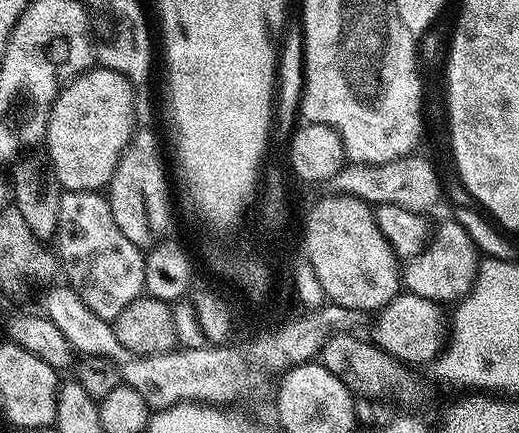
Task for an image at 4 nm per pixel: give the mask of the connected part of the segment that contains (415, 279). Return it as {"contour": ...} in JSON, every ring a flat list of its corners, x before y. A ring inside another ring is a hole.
{"contour":[[448,220,438,230,436,227,432,231,424,250,404,263,404,289,440,304,456,304,473,289,478,261,479,251,471,236,467,236,467,232,457,221]]}

